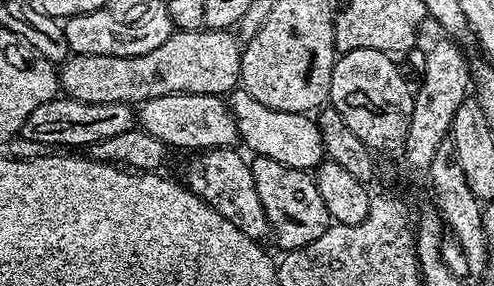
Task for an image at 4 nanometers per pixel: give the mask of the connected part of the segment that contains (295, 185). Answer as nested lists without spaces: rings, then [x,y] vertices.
[[[258,156],[250,159],[253,184],[257,188],[257,196],[261,196],[261,208],[265,208],[265,216],[271,225],[273,238],[279,241],[280,251],[296,250],[321,236],[333,225],[328,208],[318,191],[316,179],[308,171],[289,168],[285,164],[277,164],[277,160],[269,160]]]

